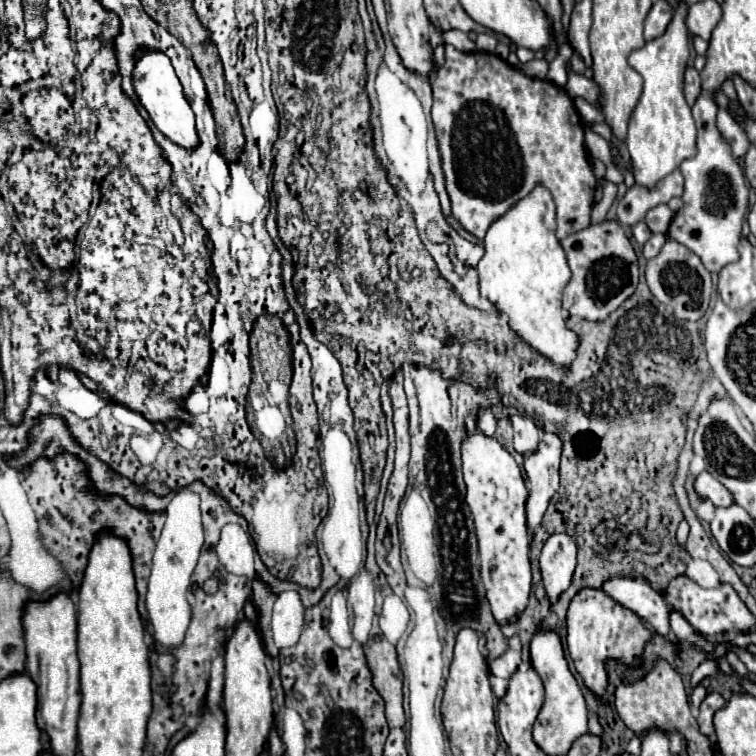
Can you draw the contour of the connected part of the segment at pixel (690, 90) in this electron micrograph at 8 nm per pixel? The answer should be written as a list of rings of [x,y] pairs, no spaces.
[[[688,67],[686,75],[684,75],[684,95],[686,95],[688,105],[694,105],[694,101],[698,99],[700,93],[702,93],[700,75],[698,75],[698,71],[694,67]]]

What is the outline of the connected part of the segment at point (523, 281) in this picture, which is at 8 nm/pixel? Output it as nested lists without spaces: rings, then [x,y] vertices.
[[[536,185],[526,197],[500,215],[484,237],[484,257],[478,263],[480,293],[508,317],[510,327],[536,351],[560,365],[576,357],[578,337],[568,331],[562,309],[562,291],[572,271],[566,253],[556,237],[556,207],[550,191]]]

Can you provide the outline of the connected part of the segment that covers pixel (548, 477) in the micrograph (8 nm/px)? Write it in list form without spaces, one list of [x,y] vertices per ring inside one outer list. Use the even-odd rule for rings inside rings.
[[[548,431],[540,439],[538,449],[526,455],[524,469],[530,487],[526,517],[530,523],[530,531],[538,527],[550,497],[560,487],[560,457],[562,457],[562,441],[556,433],[548,433]]]

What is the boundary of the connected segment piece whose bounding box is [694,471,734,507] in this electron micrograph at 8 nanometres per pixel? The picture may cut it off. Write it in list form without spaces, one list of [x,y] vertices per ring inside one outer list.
[[[700,473],[694,481],[694,491],[700,499],[710,499],[714,503],[714,507],[730,507],[734,501],[732,501],[732,495],[730,491],[718,481],[714,479],[710,473]]]

